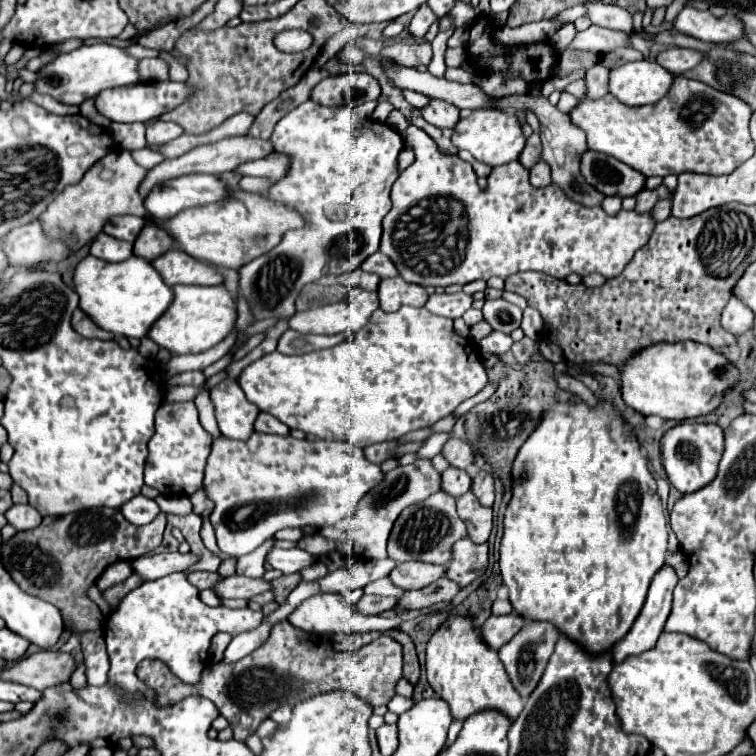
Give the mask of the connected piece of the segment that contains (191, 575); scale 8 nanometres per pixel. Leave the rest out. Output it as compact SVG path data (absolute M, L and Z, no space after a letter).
M186 572L188 576L188 582L198 586L198 590L206 590L206 588L212 588L220 576L218 574L212 574L212 572Z

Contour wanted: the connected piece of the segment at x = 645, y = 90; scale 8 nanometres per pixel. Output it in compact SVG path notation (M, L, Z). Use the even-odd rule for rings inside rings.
M628 62L610 72L610 92L628 106L656 104L672 88L676 74L664 70L658 62Z

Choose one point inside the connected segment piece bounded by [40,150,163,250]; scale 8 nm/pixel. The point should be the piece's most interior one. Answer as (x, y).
(110, 187)

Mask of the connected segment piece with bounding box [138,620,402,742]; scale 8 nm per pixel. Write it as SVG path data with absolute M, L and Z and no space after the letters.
M282 620L272 628L268 642L260 646L260 650L254 650L250 656L244 656L234 664L218 662L216 666L208 666L202 672L200 682L196 684L182 682L178 676L170 672L170 668L164 662L157 659L144 660L138 666L138 678L158 692L160 704L172 704L190 694L198 694L212 700L220 714L230 722L234 738L244 742L246 736L254 734L258 724L264 718L268 718L272 710L276 710L282 704L294 704L296 700L300 702L318 692L348 690L360 696L370 706L388 704L388 700L396 694L394 692L396 682L402 678L402 646L388 634L382 634L380 638L362 646L356 652L340 652L334 650L324 636L298 630L288 620Z

